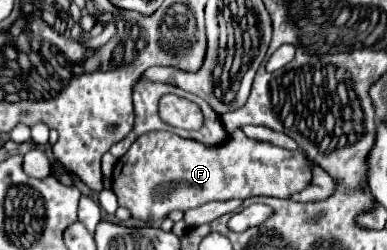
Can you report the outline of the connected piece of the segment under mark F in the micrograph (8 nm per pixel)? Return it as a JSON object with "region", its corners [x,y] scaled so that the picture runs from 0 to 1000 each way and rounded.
{"region":[[[620,516],[579,580],[558,580],[558,588],[522,580],[517,564],[501,564],[501,556],[475,556],[444,524],[398,524],[398,532],[362,540],[341,572],[341,588],[326,604],[326,620],[305,636],[289,684],[289,764],[300,772],[310,828],[326,828],[336,844],[341,876],[408,884],[408,876],[424,876],[450,836],[486,844],[537,804],[641,796],[661,780],[739,796],[755,772],[780,764],[796,740],[801,708],[806,708],[801,644],[780,604],[744,604],[729,588],[708,588],[698,572],[641,556]]]}

